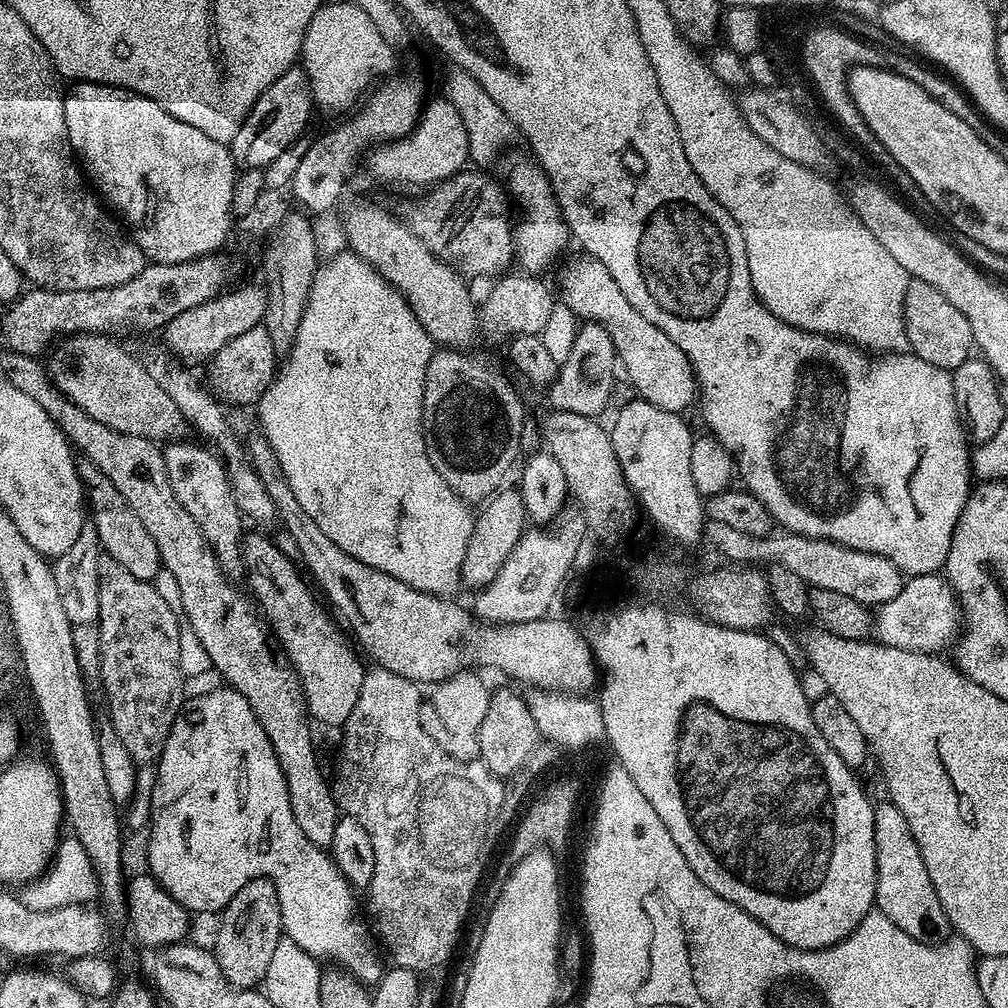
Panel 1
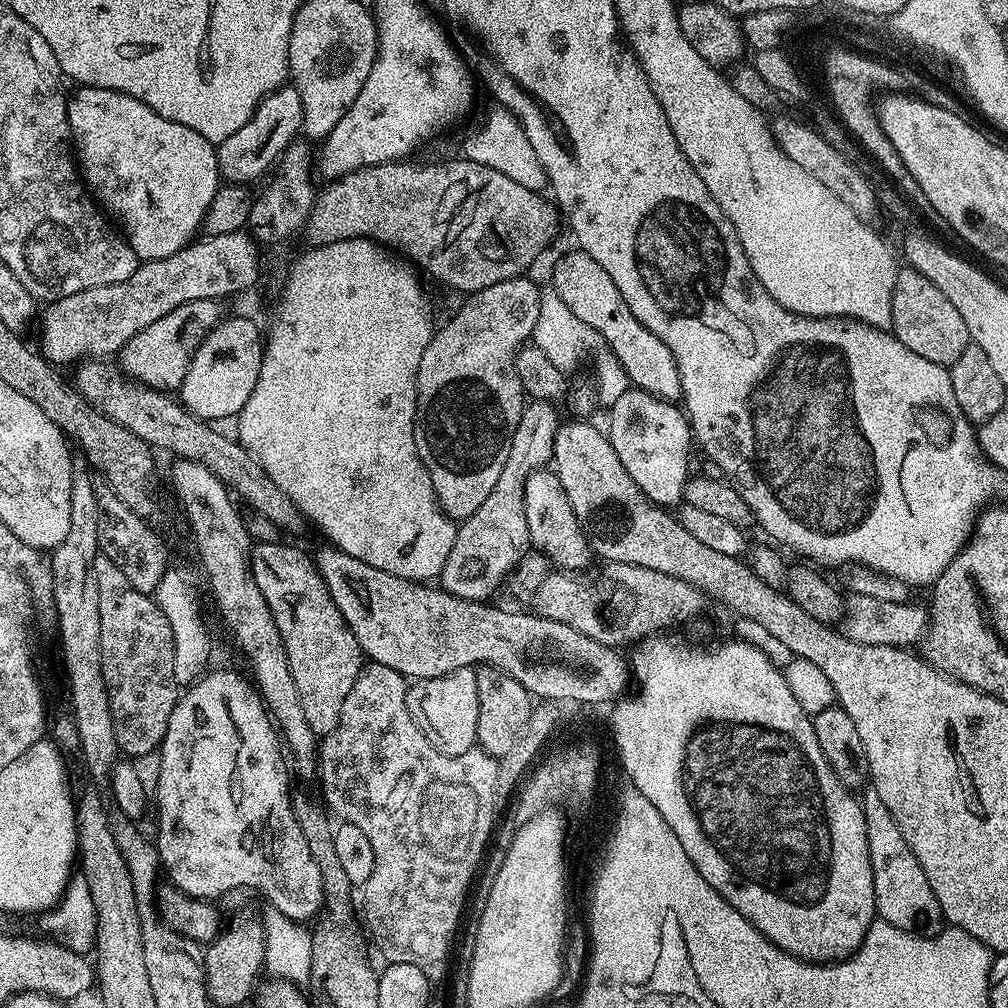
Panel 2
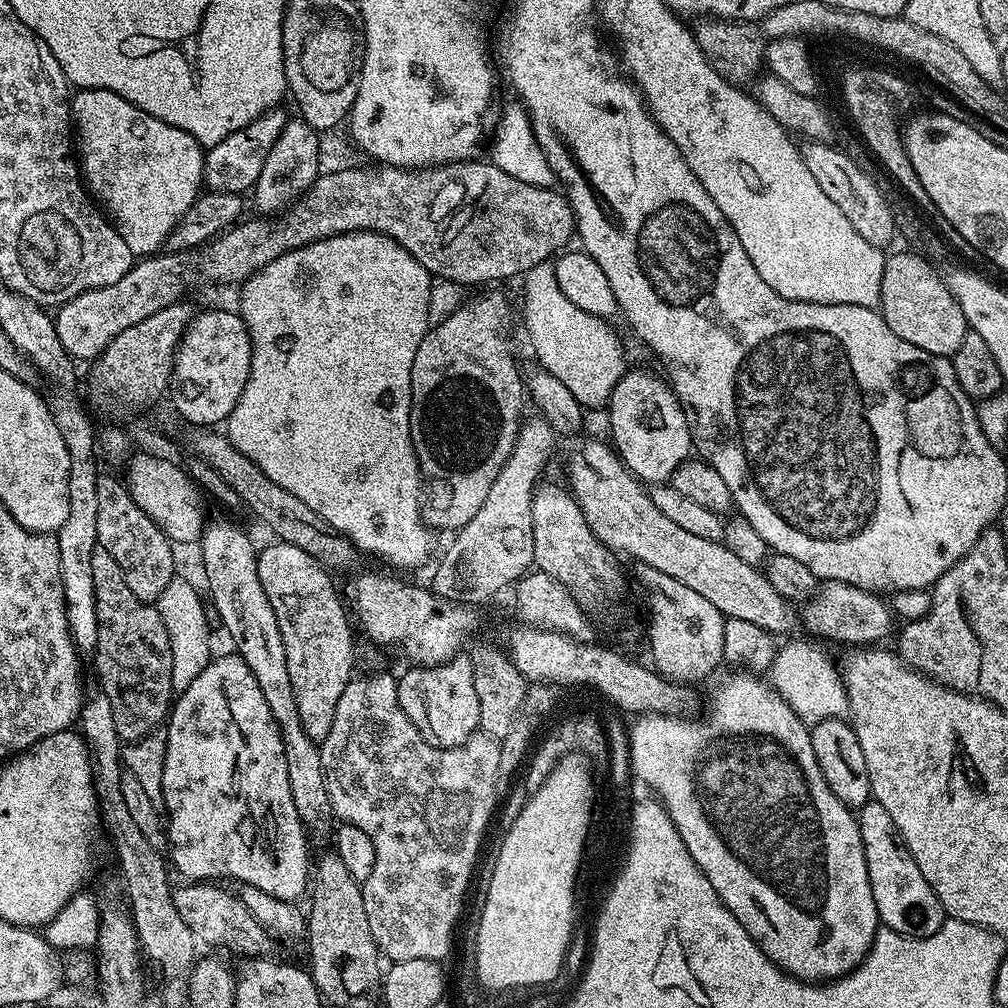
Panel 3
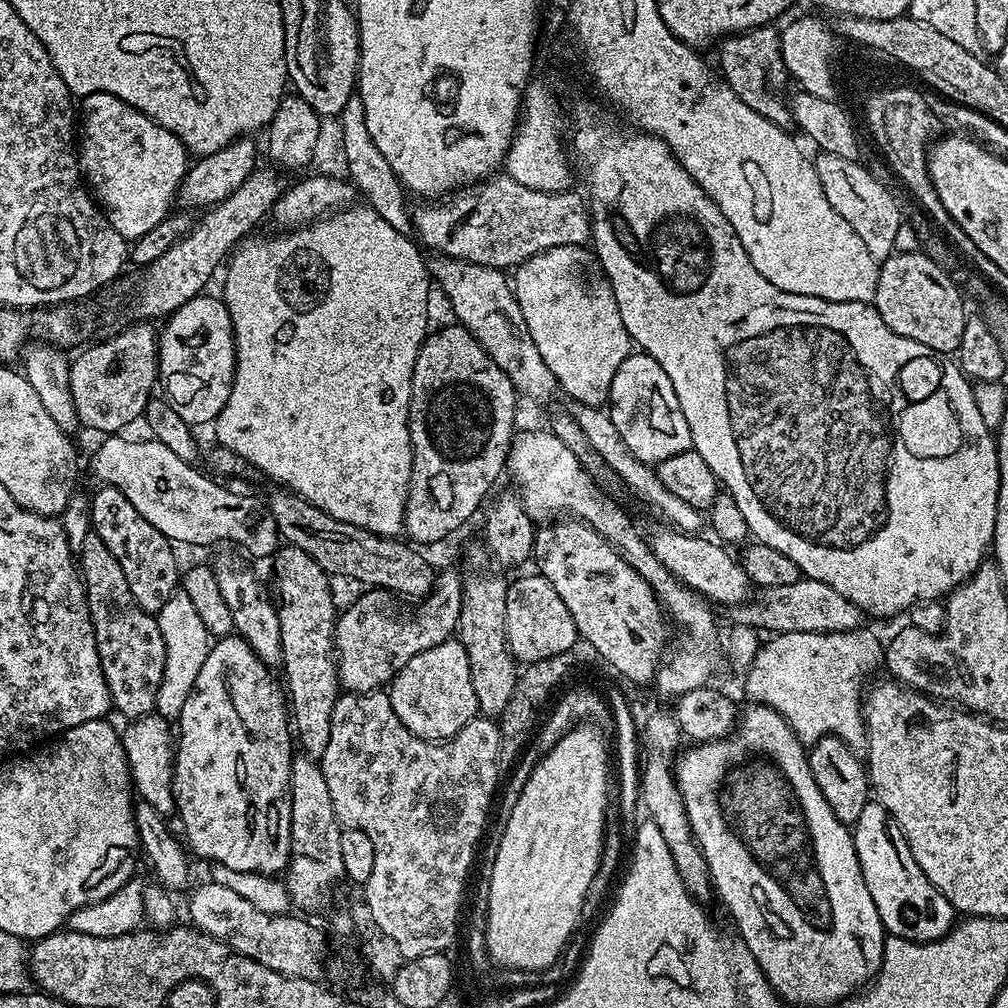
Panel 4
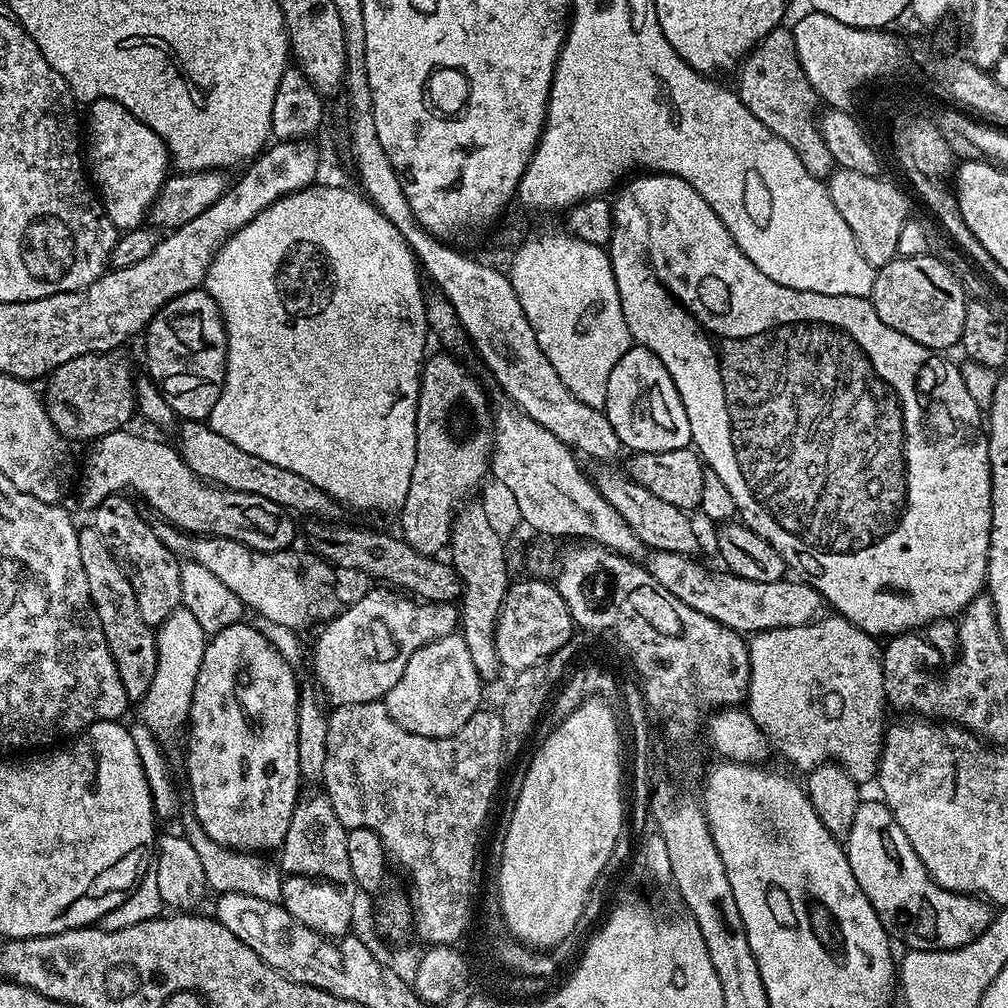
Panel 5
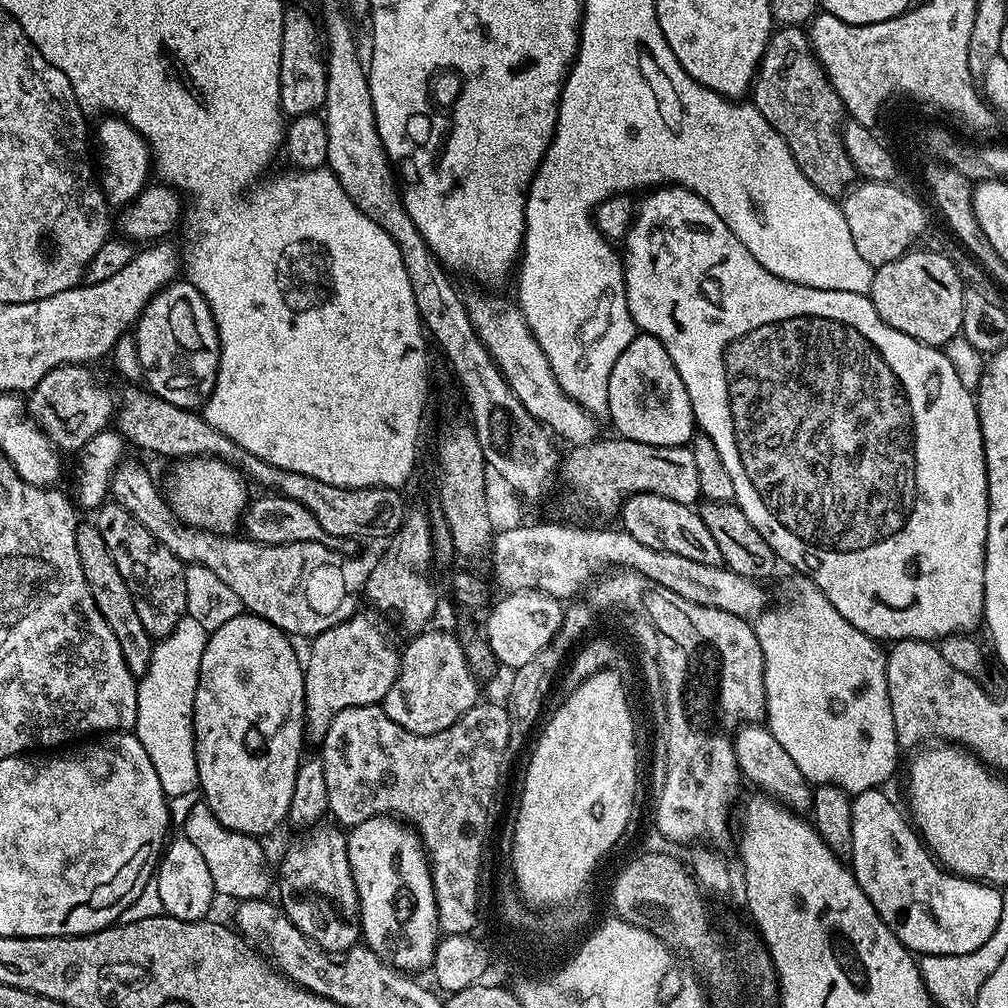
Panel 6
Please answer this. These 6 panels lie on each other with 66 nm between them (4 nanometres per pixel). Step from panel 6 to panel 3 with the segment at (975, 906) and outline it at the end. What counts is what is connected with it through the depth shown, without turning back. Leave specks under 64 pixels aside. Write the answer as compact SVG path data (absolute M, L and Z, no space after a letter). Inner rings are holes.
M869 802L859 809L858 819L870 890L874 894L874 906L880 915L881 925L903 936L934 934L944 925L945 910L926 878L922 878L922 870L918 870L914 858L904 849L896 835L894 818L890 818L890 814L886 814L880 804Z

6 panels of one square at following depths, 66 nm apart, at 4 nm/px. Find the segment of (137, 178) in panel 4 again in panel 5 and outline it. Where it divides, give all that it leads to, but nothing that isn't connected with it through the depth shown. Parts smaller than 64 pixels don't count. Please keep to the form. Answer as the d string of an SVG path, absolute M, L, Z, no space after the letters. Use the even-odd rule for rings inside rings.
M93 100L87 108L86 164L104 213L118 230L141 227L146 220L146 198L156 196L169 175L168 148L146 122L134 118L134 114L118 102Z

